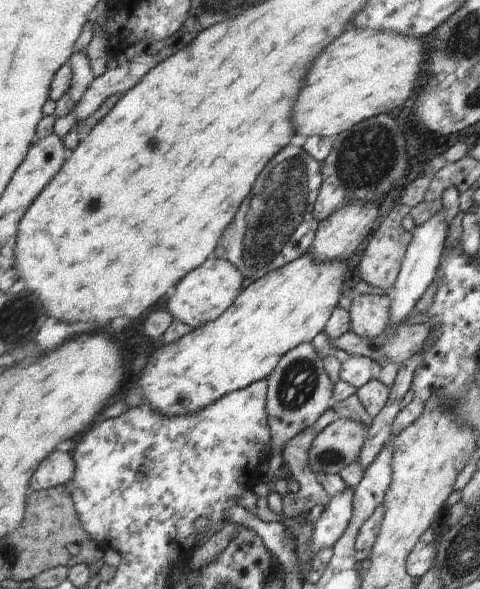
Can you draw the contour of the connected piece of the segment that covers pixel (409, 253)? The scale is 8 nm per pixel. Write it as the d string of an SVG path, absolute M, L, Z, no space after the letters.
M442 207L433 218L429 219L425 224L415 227L413 230L413 238L407 247L399 274L392 286L388 326L401 328L401 322L407 318L407 314L411 314L411 310L415 308L419 298L425 294L425 290L429 288L429 284L435 279L441 256L443 256L442 252L446 241L447 229L445 208Z

